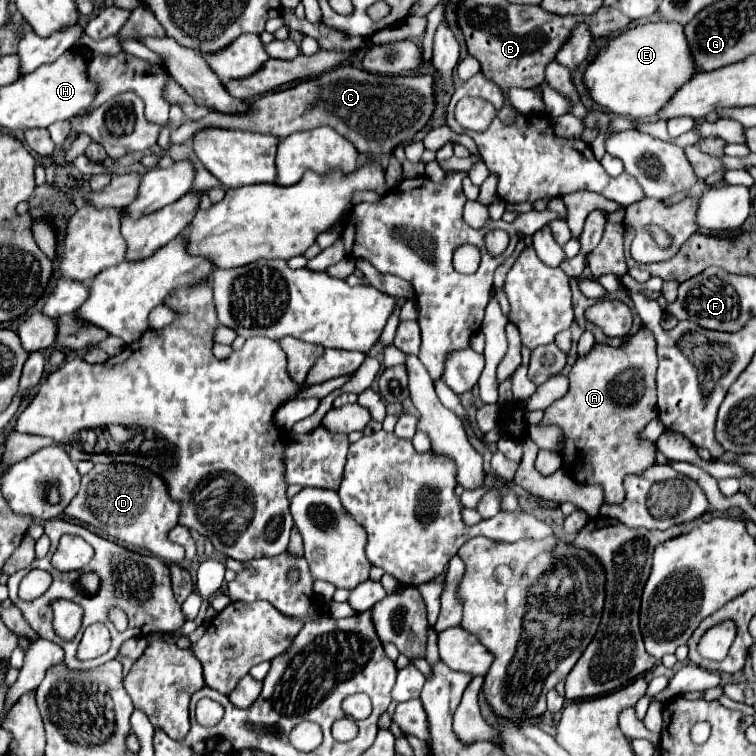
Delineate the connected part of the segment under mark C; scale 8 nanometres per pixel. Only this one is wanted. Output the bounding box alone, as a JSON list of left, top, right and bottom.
[171,63,437,153]

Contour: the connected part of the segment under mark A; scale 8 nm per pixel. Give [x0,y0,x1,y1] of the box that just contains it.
[539,329,657,503]

